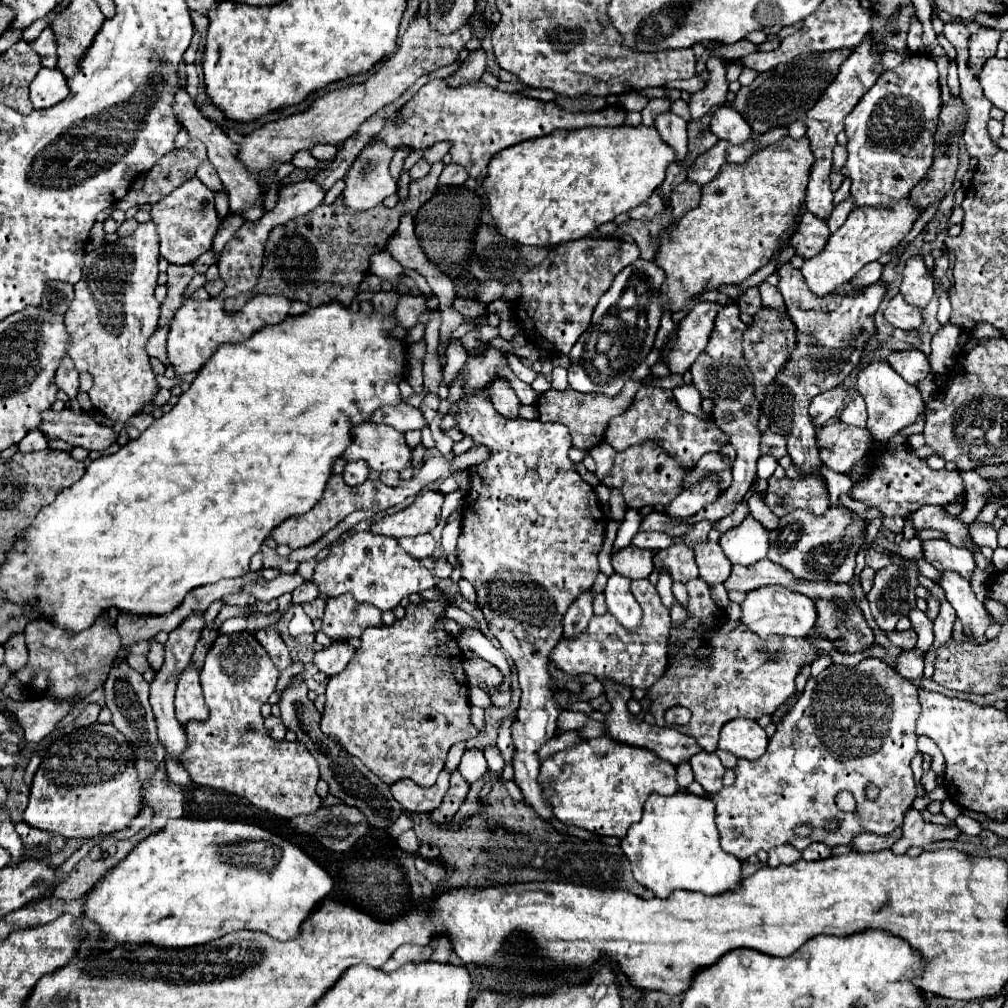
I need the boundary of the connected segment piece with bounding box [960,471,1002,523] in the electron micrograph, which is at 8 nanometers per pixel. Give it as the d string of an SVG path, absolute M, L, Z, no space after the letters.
M964 471L962 473L962 479L966 481L966 499L968 499L968 505L964 507L964 511L960 513L960 517L962 517L962 521L972 523L974 517L980 513L980 509L990 499L994 487L1000 487L1002 489L1002 485L980 477L976 471Z

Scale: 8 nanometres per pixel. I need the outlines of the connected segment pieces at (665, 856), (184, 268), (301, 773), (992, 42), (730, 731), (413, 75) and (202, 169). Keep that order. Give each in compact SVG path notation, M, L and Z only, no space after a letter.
M678 791L670 797L654 793L644 803L644 815L628 829L622 851L630 859L634 879L656 897L666 899L676 889L718 895L736 891L742 885L742 861L720 847L714 805L706 797Z
M192 263L186 265L168 265L168 295L164 299L164 303L160 305L160 323L158 325L170 325L174 313L180 309L182 301L184 301L184 293L188 283L194 277L194 267Z
M240 631L238 639L232 639L230 635L218 637L210 647L200 673L210 717L184 725L188 749L186 757L182 757L182 765L198 785L234 793L248 799L258 809L292 819L308 815L322 805L314 791L320 773L316 759L302 741L276 741L264 729L260 707L274 693L278 677L278 669L274 669L274 663L266 657L266 651L258 645L254 635Z
M978 27L978 31L970 37L970 67L974 77L978 77L986 59L996 55L996 45L1000 37L1002 31L994 27Z
M734 719L722 727L718 749L742 759L758 759L768 747L768 735L754 719Z
M418 13L410 21L406 33L402 35L398 51L392 57L388 57L374 75L370 75L364 83L336 87L336 89L324 93L322 97L316 97L306 111L288 115L278 121L270 121L264 127L252 131L240 143L238 157L248 167L250 173L258 173L262 169L274 167L274 163L278 163L278 161L290 161L296 151L308 149L314 143L336 145L340 141L346 141L360 127L362 121L366 121L370 115L374 115L382 107L398 101L404 95L404 91L418 77L454 63L458 59L458 53L464 49L464 45L470 39L472 39L470 23L466 23L464 27L460 27L458 31L454 31L450 35L444 35L444 33L432 31L428 17L424 13Z
M204 161L204 163L198 167L196 177L198 177L206 187L210 187L212 191L224 191L224 189L222 189L222 183L220 183L220 179L218 179L218 173L216 173L214 165L210 165L210 161Z

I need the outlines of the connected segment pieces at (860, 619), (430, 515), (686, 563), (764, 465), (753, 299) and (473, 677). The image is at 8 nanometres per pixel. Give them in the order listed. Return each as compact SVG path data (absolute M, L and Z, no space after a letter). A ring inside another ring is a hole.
M816 601L818 621L816 629L822 629L828 639L836 641L838 651L858 653L874 643L874 631L866 623L860 609L846 609L838 601Z
M424 491L416 495L416 501L410 507L376 521L372 525L372 531L396 539L406 535L430 533L440 521L442 503L444 503L442 491Z
M676 543L668 549L658 551L654 555L654 565L656 567L666 565L674 581L690 581L698 577L698 565L694 561L694 551L684 543Z
M762 455L762 457L758 459L758 477L760 477L760 479L770 479L776 467L778 467L778 461L776 461L774 457Z
M748 287L744 295L740 295L738 299L738 305L740 305L740 311L748 313L748 315L754 315L762 309L762 299L760 299L760 291L758 287Z
M470 653L464 659L462 667L468 677L468 683L484 687L488 693L494 693L498 689L498 685L502 683L502 673L490 661L486 661L474 653Z

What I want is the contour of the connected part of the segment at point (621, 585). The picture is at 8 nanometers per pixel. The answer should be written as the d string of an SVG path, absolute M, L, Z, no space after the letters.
M614 573L606 583L604 595L606 595L608 613L614 615L616 621L624 629L628 629L628 631L638 629L638 625L642 621L642 609L630 591L630 579Z

